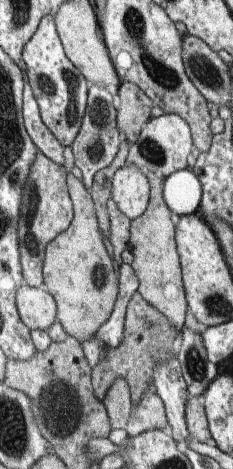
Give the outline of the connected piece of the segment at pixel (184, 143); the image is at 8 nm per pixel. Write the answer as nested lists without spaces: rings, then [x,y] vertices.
[[[164,113],[159,117],[151,117],[140,132],[138,140],[130,144],[126,164],[150,171],[156,177],[168,179],[176,171],[186,169],[186,158],[192,152],[191,125],[179,114]]]

